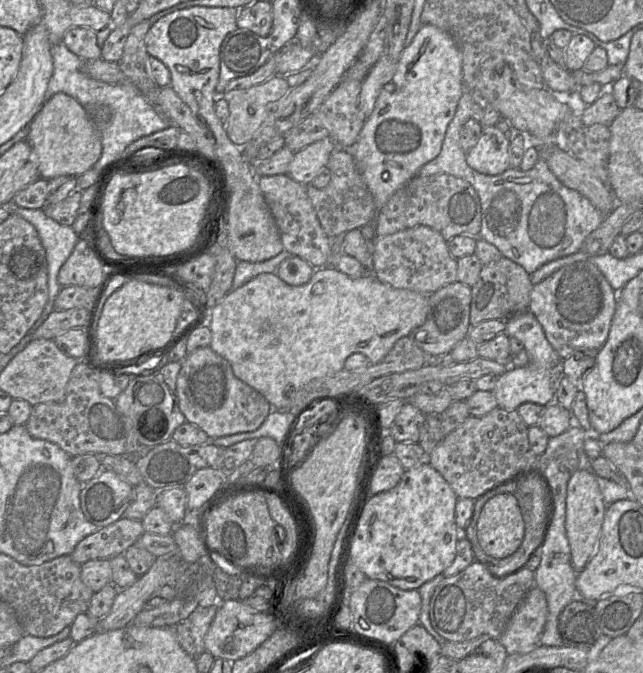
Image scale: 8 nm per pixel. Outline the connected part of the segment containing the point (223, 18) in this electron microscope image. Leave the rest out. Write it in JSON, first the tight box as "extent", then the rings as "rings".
{"extent":[145,6,241,115],"rings":[[[193,6],[170,13],[151,25],[145,36],[147,53],[160,60],[170,71],[171,87],[190,108],[192,115],[211,114],[218,96],[215,87],[220,73],[220,48],[225,37],[238,28],[236,17],[241,8]]]}

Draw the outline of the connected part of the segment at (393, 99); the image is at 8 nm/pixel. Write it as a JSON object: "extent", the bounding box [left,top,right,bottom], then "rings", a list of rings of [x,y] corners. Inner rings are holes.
{"extent":[343,24,465,213],"rings":[[[429,24],[422,25],[412,42],[409,45],[405,46],[400,56],[398,66],[392,80],[382,87],[375,102],[374,109],[371,115],[365,120],[356,143],[343,149],[350,155],[352,155],[355,159],[364,178],[364,181],[373,196],[377,208],[377,213],[400,187],[402,187],[412,178],[417,176],[419,169],[423,165],[435,159],[440,154],[447,127],[451,122],[452,118],[454,117],[458,102],[464,92],[465,89],[463,86],[462,77],[462,56],[453,38],[445,31],[437,28],[436,26]]]}

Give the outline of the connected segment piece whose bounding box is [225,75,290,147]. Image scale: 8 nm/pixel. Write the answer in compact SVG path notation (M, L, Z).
M281 75L252 87L236 90L227 96L229 117L225 125L229 139L238 147L245 146L261 127L271 109L290 86Z

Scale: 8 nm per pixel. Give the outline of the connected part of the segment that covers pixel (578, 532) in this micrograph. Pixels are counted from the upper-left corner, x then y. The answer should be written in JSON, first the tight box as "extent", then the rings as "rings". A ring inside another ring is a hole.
{"extent":[565,470,606,575],"rings":[[[585,470],[575,471],[567,484],[565,529],[571,550],[572,566],[577,575],[595,553],[606,507],[594,476]]]}

